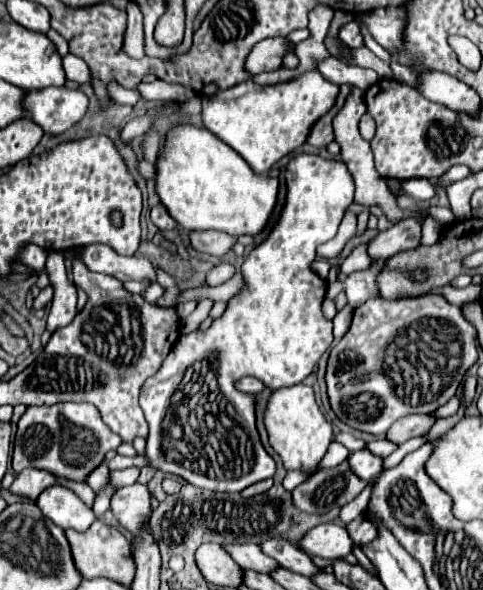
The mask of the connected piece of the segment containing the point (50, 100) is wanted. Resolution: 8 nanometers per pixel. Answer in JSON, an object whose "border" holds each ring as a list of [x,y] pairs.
{"border":[[[49,87],[43,91],[25,91],[23,109],[41,125],[45,133],[59,135],[71,129],[87,111],[87,97],[81,91],[65,87]]]}

